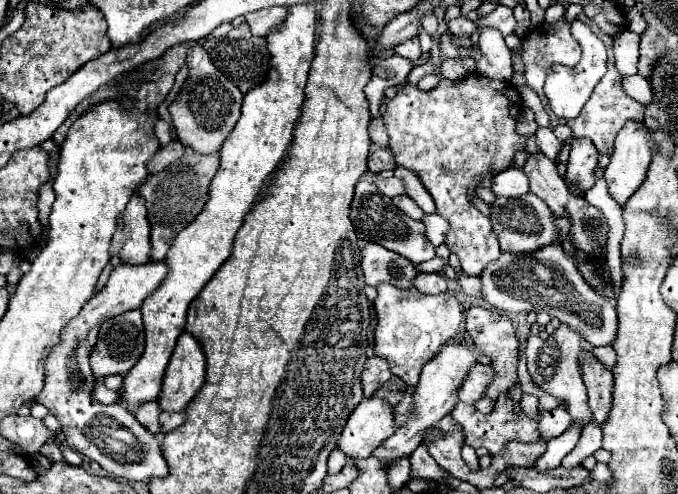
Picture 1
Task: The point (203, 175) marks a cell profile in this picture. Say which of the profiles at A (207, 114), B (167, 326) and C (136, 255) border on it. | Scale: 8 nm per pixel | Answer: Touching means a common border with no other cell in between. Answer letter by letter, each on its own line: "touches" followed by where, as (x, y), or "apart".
A: touches (199, 152)
B: touches (201, 210)
C: touches (149, 222)

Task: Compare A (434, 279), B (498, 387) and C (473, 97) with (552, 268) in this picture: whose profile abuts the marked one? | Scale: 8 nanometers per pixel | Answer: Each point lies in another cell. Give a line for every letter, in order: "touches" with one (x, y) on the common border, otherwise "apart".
A: apart
B: touches (498, 310)
C: touches (488, 263)

